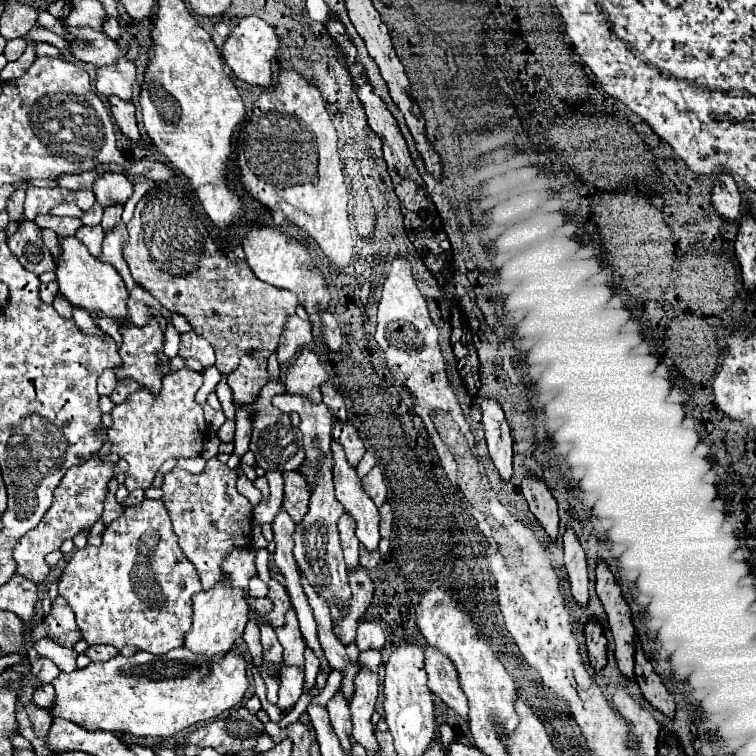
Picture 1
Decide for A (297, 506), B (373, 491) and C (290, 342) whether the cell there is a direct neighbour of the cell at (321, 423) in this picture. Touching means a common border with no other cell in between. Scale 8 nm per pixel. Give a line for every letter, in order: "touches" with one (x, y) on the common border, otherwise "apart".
A: touches (304, 477)
B: apart
C: apart

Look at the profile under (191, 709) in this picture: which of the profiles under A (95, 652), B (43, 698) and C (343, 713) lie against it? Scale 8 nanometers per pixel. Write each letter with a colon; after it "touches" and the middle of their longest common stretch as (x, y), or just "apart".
A: touches (105, 660)
B: touches (54, 698)
C: apart

